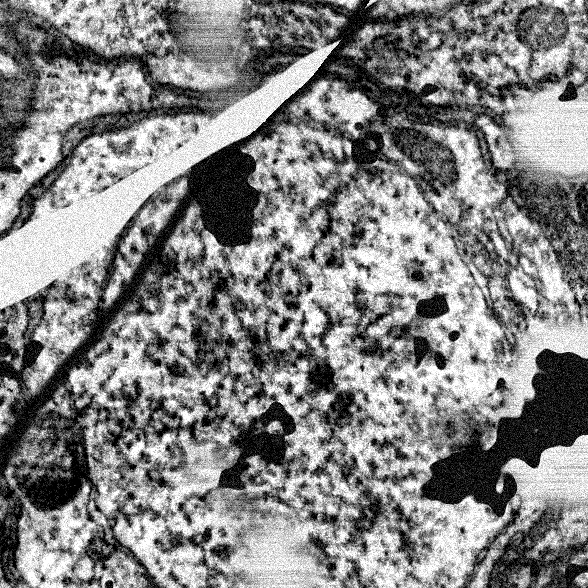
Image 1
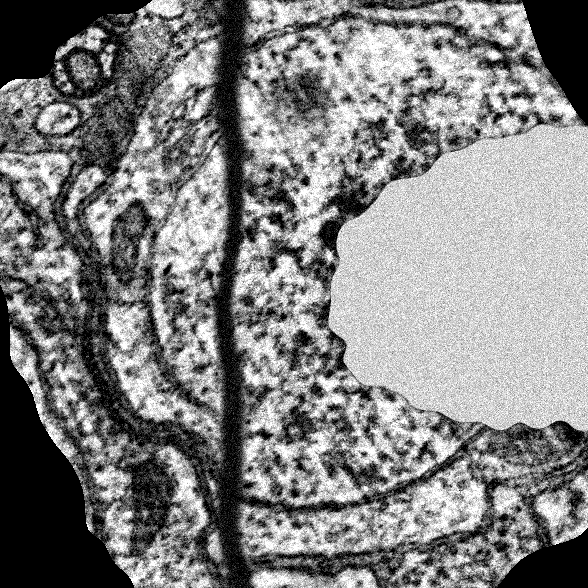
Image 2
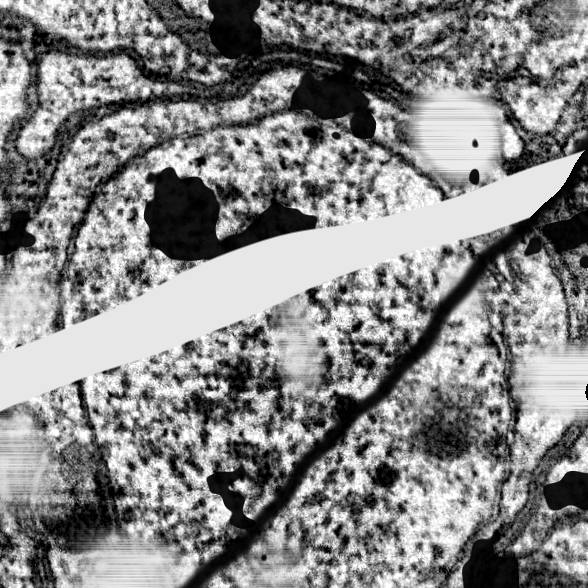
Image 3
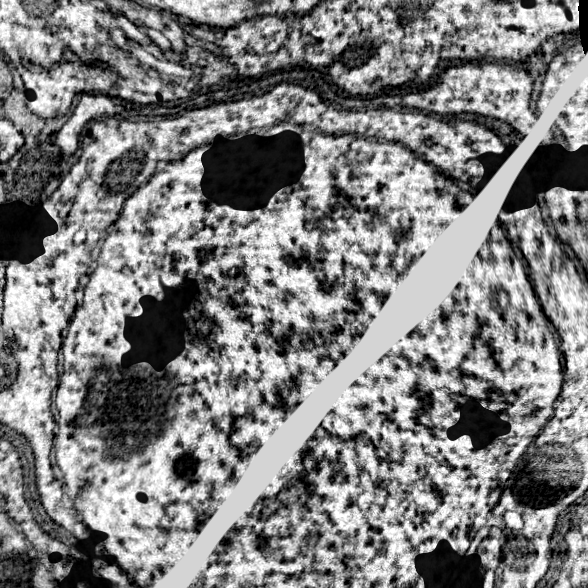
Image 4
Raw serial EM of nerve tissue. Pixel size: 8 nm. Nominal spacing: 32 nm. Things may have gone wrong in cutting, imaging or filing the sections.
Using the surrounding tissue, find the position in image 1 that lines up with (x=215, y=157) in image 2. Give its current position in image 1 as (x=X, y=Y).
(x=464, y=277)

